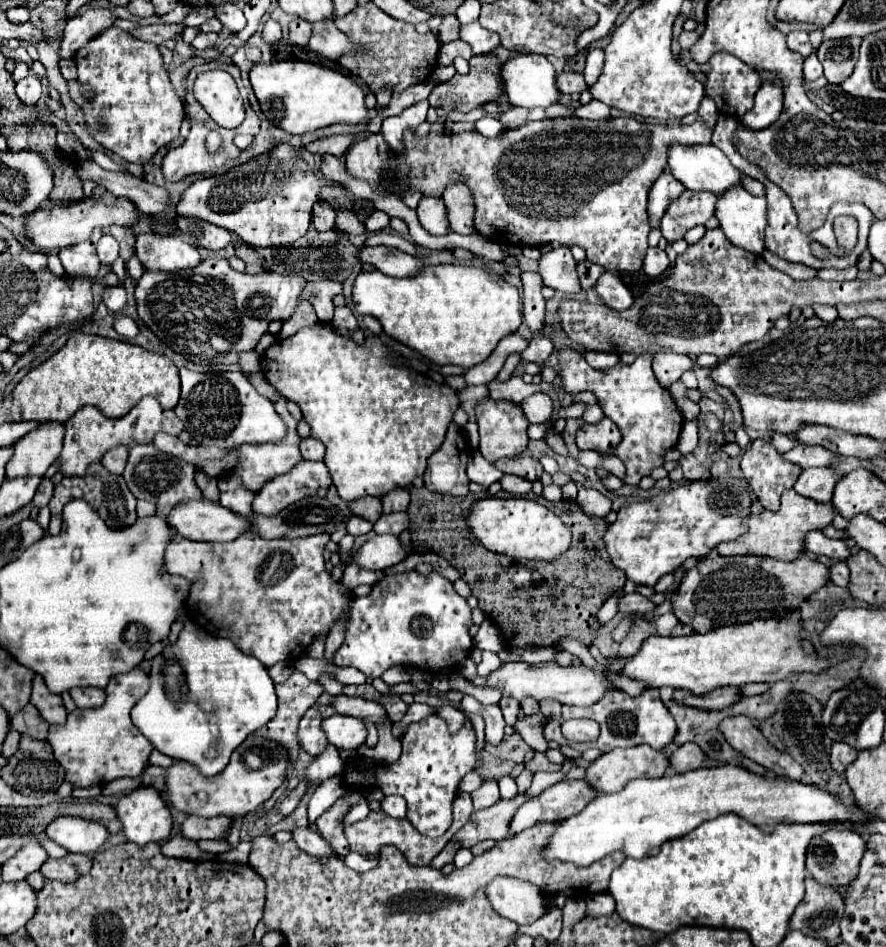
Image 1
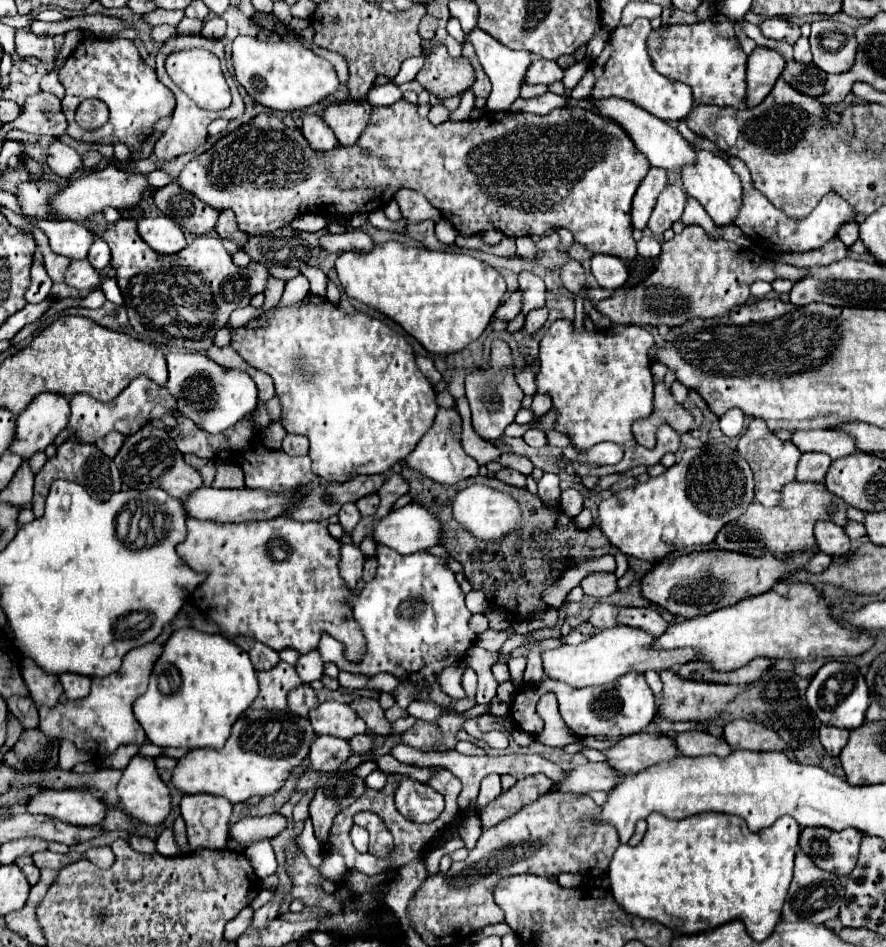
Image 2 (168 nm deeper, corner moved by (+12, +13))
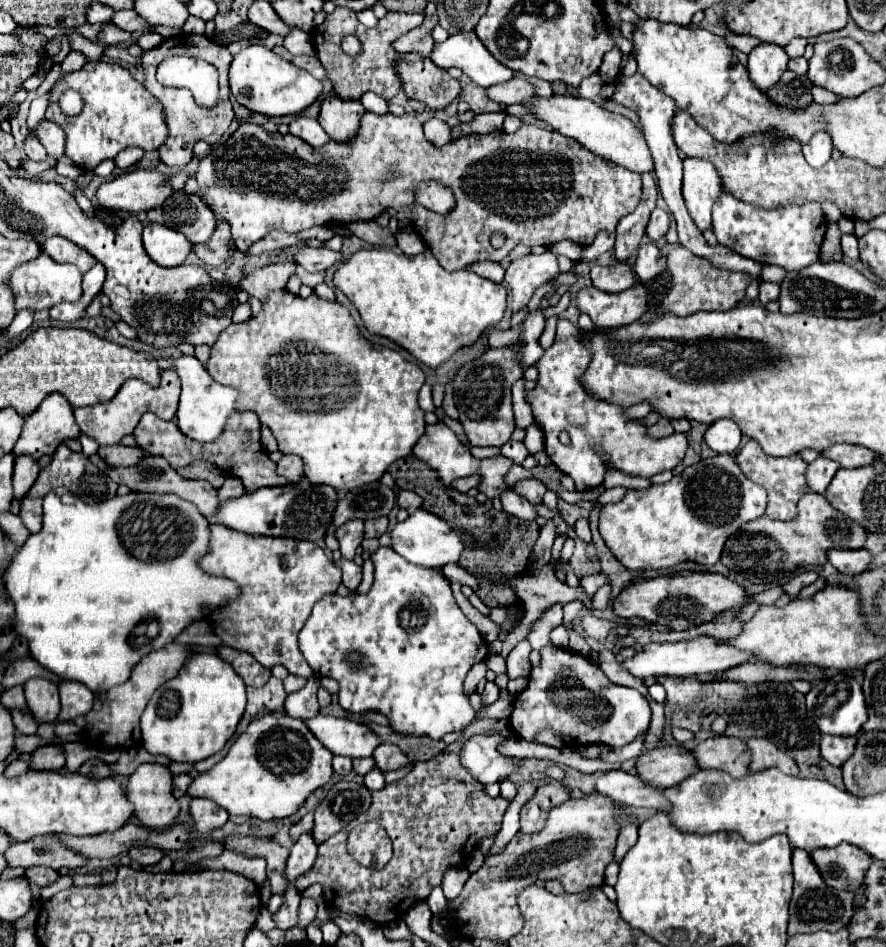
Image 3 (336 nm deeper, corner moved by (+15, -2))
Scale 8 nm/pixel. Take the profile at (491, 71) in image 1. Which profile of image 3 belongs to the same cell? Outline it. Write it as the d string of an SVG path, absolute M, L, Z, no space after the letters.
M418 53L400 55L396 69L404 93L410 99L426 103L430 109L444 109L462 93L460 83L452 79L446 69L436 67L436 63Z

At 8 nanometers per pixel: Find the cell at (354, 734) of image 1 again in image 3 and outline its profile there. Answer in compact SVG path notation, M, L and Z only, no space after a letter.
M316 715L312 719L306 719L306 723L316 739L334 755L344 755L352 759L370 757L372 751L380 745L380 739L372 729L350 719Z

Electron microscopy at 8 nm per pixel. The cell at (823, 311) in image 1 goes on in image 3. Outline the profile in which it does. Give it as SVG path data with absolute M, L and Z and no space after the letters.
M762 283L762 285L760 285L760 297L758 297L760 303L762 303L762 305L768 305L770 301L776 301L776 299L780 297L778 289L780 289L780 287L778 287L776 283Z

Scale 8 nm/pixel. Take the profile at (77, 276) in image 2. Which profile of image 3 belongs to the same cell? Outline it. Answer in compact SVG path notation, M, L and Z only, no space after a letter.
M40 253L36 259L20 265L12 277L10 277L10 287L14 289L16 295L16 309L50 309L52 305L60 301L72 301L76 303L82 295L82 273L78 267L72 267L68 263L54 263L46 253Z

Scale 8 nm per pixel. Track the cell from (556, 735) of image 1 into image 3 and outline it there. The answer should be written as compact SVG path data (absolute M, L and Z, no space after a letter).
M548 645L540 653L542 661L532 669L528 687L514 699L514 711L508 719L512 731L522 739L534 741L540 731L550 729L570 749L578 749L580 745L590 743L624 747L648 729L650 703L640 691L614 685L598 665L588 661L588 657L568 649Z

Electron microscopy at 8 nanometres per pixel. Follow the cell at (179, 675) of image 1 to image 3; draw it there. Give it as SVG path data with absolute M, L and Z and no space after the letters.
M194 653L178 675L160 685L142 713L142 745L152 755L196 763L218 753L236 733L246 707L244 679L214 653Z

